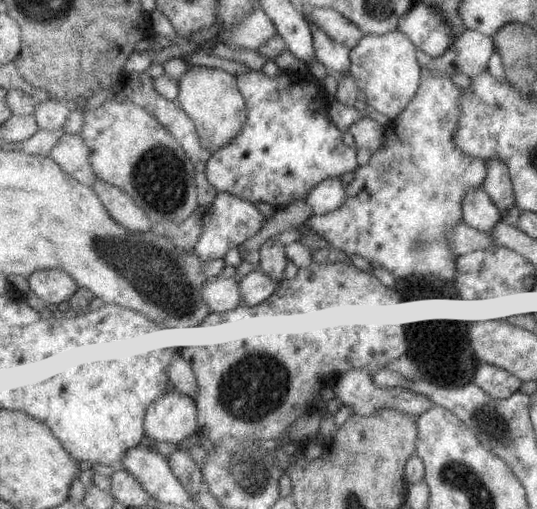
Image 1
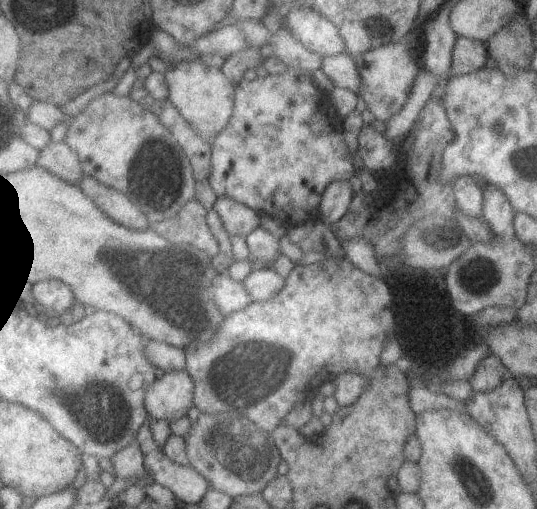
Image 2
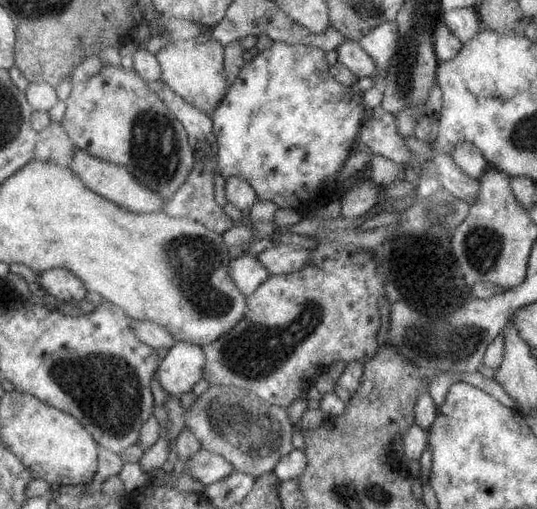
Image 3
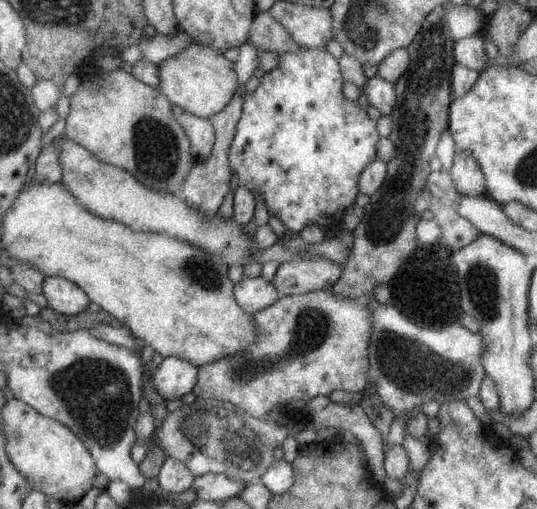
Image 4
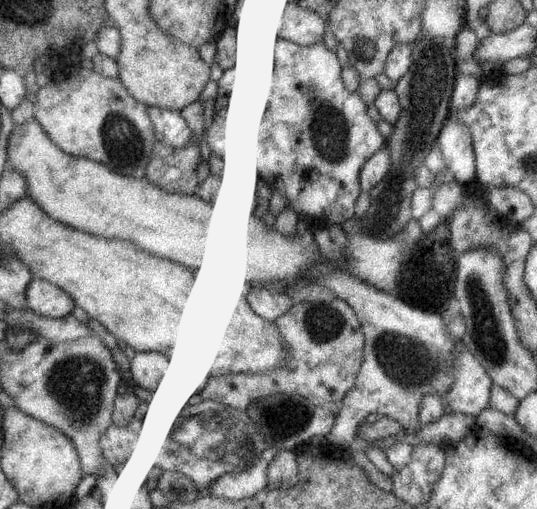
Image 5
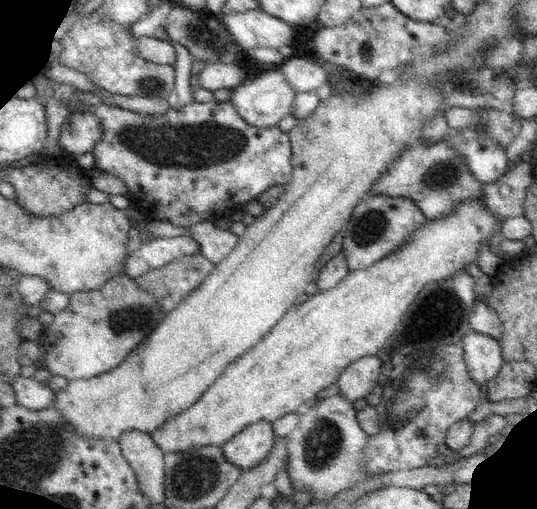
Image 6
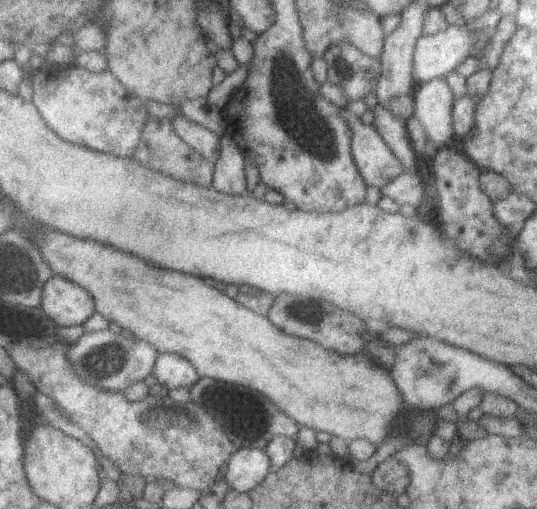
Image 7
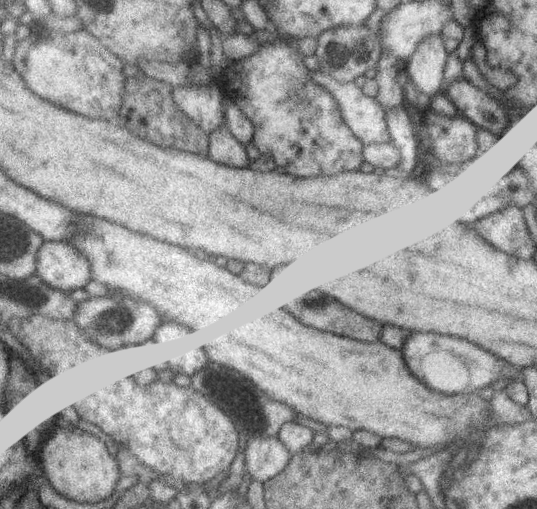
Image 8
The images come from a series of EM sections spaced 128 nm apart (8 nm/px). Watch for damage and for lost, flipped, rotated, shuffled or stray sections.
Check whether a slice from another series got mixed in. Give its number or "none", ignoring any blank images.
none

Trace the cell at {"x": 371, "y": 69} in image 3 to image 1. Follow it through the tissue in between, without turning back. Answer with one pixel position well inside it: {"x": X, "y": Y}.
{"x": 336, "y": 58}

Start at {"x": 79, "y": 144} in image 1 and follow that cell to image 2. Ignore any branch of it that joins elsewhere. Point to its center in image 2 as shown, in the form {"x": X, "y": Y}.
{"x": 61, "y": 159}

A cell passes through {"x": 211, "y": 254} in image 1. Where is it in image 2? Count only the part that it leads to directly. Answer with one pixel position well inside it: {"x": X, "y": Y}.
{"x": 240, "y": 221}

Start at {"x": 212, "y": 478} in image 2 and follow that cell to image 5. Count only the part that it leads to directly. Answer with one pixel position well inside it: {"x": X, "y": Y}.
{"x": 205, "y": 440}

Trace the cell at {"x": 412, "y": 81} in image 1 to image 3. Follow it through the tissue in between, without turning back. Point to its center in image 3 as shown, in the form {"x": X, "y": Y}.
{"x": 382, "y": 44}

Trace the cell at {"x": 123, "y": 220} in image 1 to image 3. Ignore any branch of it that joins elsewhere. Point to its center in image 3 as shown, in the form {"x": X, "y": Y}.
{"x": 116, "y": 184}

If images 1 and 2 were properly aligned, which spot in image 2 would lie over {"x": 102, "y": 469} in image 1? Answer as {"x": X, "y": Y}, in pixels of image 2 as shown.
{"x": 98, "y": 452}

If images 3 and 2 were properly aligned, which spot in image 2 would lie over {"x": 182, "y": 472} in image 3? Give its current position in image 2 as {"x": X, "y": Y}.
{"x": 166, "y": 489}

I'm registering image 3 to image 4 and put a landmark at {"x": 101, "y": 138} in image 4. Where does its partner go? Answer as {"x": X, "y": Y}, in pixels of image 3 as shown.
{"x": 91, "y": 128}

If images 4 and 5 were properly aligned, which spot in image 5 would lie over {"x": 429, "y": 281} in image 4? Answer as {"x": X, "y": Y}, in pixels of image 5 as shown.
{"x": 427, "y": 278}

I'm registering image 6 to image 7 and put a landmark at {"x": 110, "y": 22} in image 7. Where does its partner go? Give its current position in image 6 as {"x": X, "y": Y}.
{"x": 19, "y": 279}

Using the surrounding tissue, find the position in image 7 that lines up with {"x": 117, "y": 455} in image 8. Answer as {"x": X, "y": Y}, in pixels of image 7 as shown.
{"x": 103, "y": 462}

